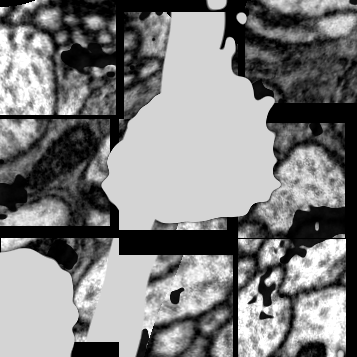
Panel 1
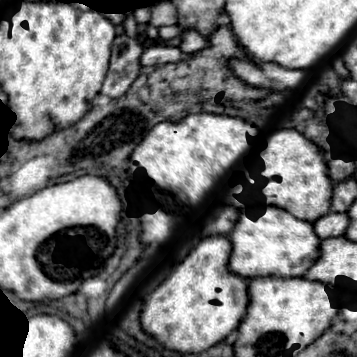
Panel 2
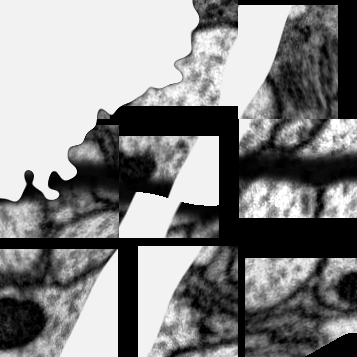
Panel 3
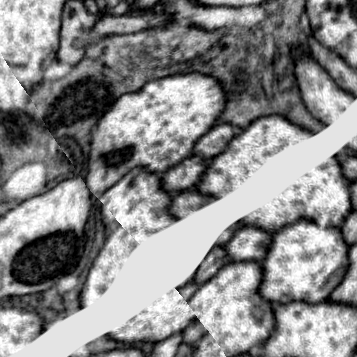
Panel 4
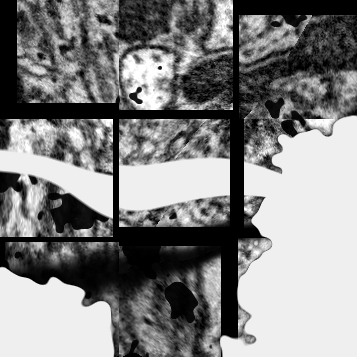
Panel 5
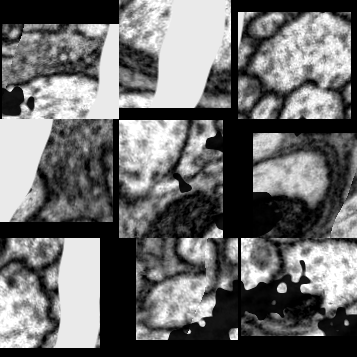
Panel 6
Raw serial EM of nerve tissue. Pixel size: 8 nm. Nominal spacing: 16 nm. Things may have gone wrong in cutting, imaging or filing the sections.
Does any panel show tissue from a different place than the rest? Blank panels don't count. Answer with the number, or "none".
5

